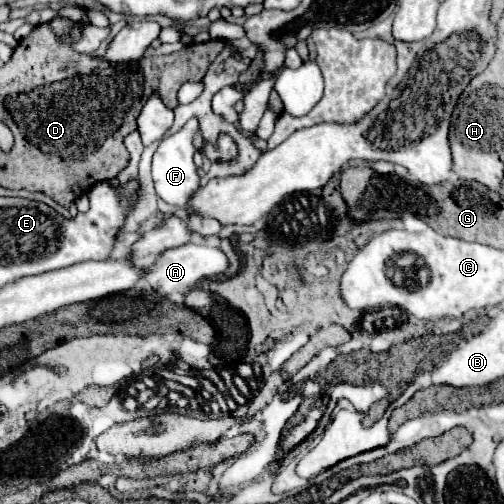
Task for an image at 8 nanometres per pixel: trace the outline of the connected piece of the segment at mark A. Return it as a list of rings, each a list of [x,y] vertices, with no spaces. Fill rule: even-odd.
[[[186,243],[180,245],[176,249],[168,249],[164,251],[152,265],[144,267],[144,279],[158,285],[162,295],[172,295],[172,293],[188,293],[190,289],[194,289],[194,285],[200,279],[206,277],[218,277],[220,273],[224,273],[228,269],[228,257],[222,249],[218,247],[208,247],[202,243]]]

